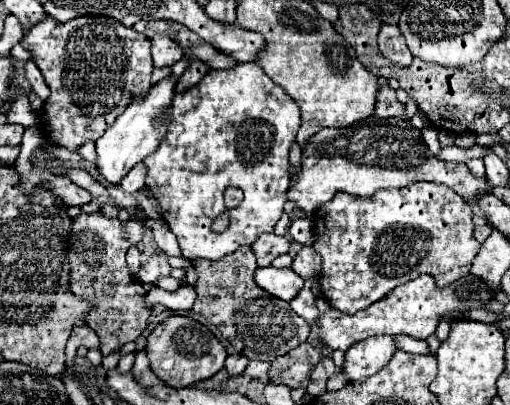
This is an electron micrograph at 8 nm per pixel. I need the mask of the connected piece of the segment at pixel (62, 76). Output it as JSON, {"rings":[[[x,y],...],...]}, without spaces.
{"rings":[[[80,16],[70,22],[56,22],[54,18],[48,18],[28,30],[24,34],[22,44],[32,54],[34,64],[40,68],[48,88],[50,98],[44,102],[44,118],[48,124],[50,142],[64,146],[68,150],[78,150],[88,140],[98,140],[130,106],[130,98],[140,98],[150,90],[150,74],[152,74],[152,56],[150,56],[150,40],[144,34],[134,32],[132,28],[124,28],[114,18],[106,16]]]}

